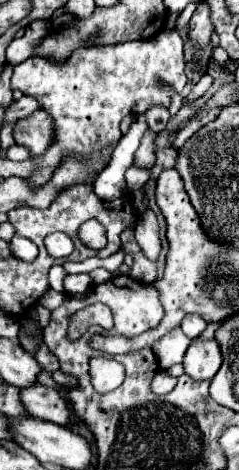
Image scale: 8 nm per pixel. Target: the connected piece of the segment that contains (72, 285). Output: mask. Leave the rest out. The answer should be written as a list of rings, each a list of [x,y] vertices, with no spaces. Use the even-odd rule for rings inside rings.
[[[68,274],[64,280],[64,290],[68,294],[82,294],[92,286],[92,278],[88,274]]]

